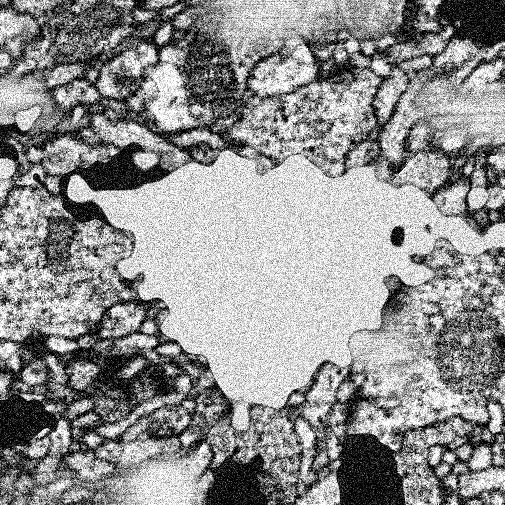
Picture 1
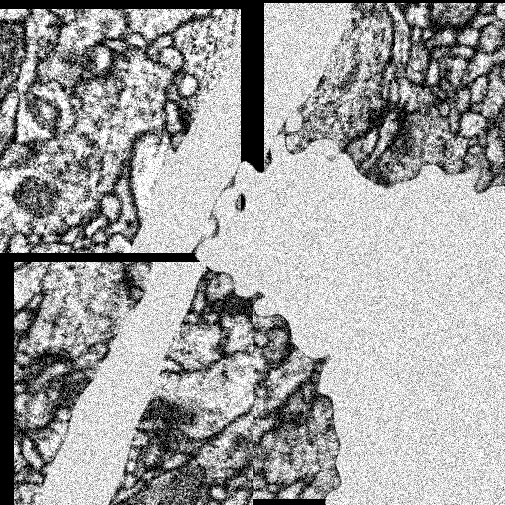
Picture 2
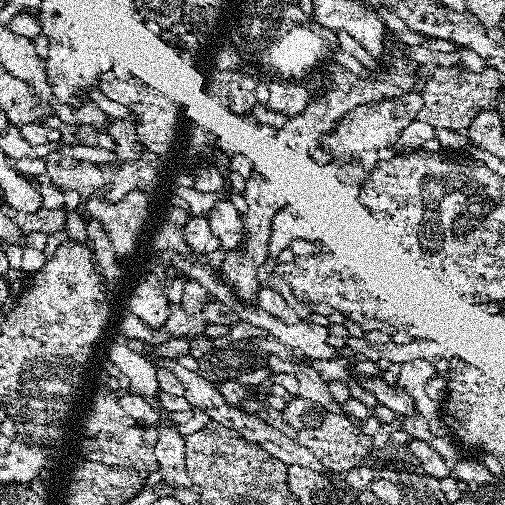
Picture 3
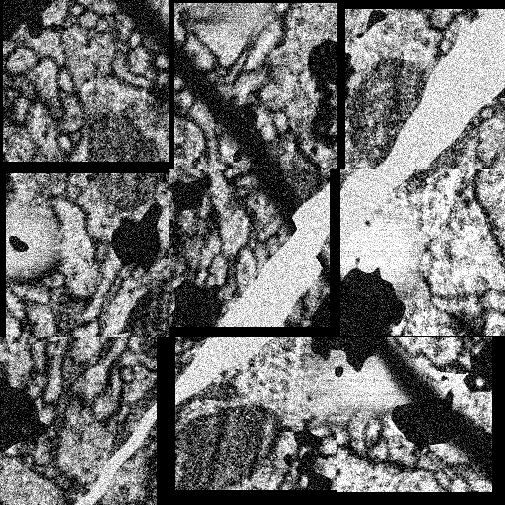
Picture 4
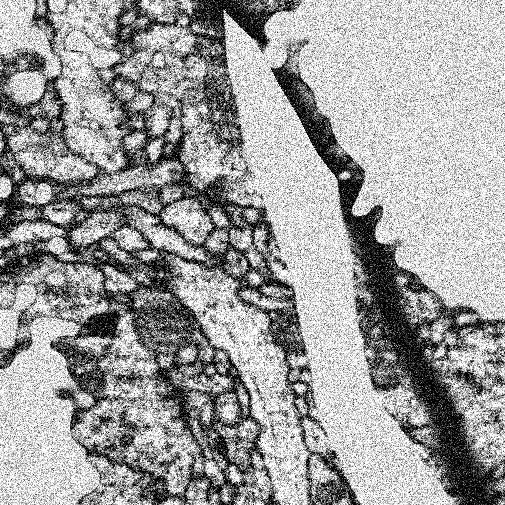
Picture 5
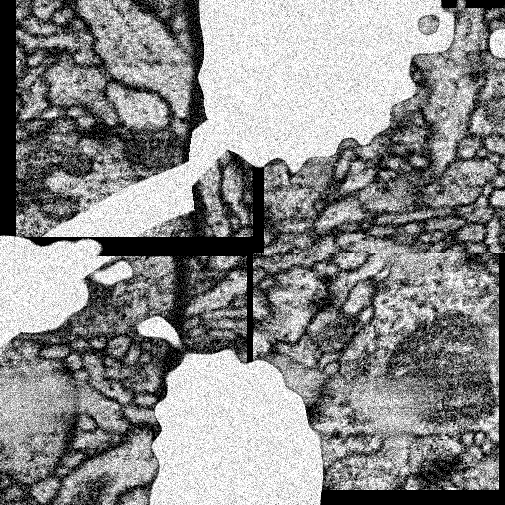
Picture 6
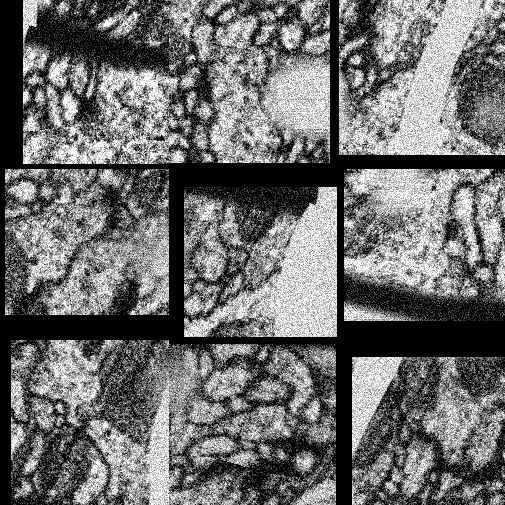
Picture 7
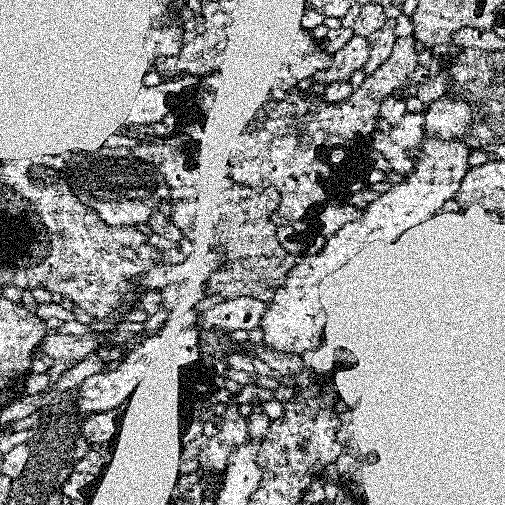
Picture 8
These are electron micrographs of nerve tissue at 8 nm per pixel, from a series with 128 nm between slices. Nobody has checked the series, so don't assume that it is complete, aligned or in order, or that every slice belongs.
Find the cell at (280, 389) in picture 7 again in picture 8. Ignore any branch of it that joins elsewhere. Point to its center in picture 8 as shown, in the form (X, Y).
(337, 92)

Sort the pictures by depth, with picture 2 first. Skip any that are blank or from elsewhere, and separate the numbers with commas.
2, 1, 3, 6, 5, 4, 8, 7

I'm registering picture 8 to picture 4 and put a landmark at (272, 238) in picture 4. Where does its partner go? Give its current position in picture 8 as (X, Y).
(245, 294)

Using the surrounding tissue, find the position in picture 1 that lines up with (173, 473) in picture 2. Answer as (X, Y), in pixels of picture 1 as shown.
(482, 150)

